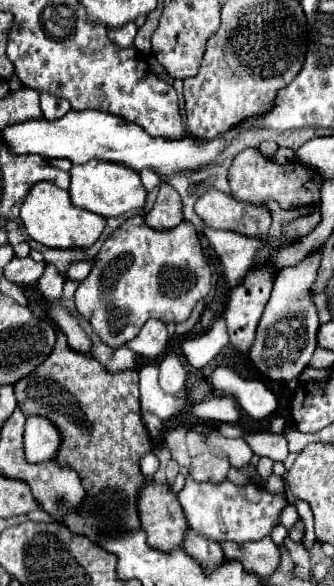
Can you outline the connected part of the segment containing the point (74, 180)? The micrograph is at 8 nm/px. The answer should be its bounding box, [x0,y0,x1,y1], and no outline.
[69,159,147,217]

